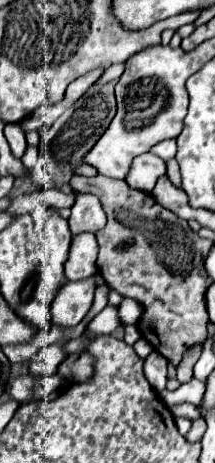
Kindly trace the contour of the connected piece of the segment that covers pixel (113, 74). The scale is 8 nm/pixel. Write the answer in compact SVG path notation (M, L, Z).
M123 63L114 64L105 70L103 75L97 81L97 85L108 83L111 80L118 80L123 72L124 72Z

